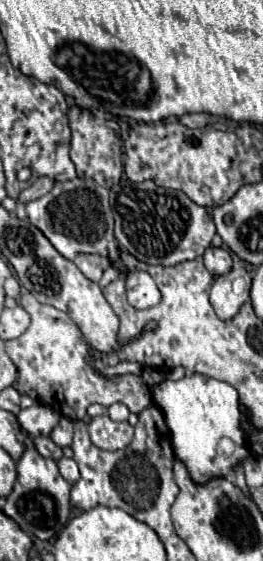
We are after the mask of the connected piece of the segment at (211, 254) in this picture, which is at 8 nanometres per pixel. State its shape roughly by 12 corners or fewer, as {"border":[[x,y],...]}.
{"border":[[207,247],[203,263],[215,277],[231,271],[231,255]]}

